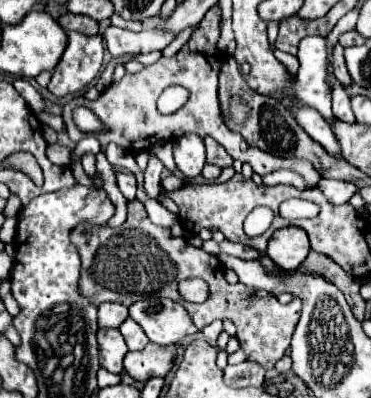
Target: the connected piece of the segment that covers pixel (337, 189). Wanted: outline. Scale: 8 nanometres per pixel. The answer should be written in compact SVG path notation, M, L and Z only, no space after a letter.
M322 179L318 187L332 205L342 205L354 195L354 183L348 183L348 181L326 181L326 179Z

